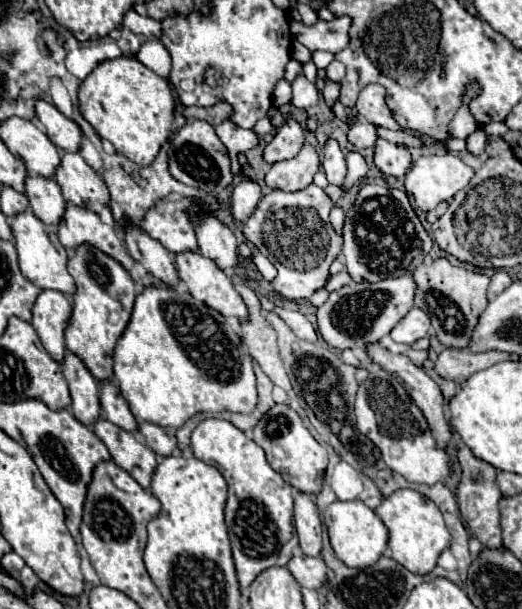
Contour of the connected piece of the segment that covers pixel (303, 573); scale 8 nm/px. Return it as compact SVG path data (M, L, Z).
M294 553L288 561L288 569L294 575L294 579L308 589L318 589L326 579L326 563L322 557L308 557L304 553Z

